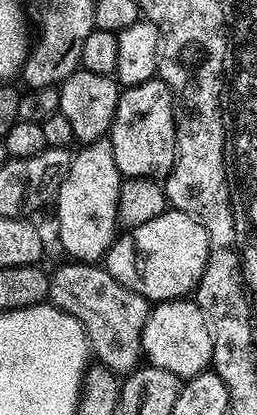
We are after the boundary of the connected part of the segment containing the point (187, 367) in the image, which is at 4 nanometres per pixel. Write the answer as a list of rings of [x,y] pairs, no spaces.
[[[174,300],[158,302],[150,309],[147,324],[143,328],[141,337],[141,352],[147,359],[148,365],[158,366],[167,372],[175,372],[182,380],[194,378],[197,374],[210,369],[213,360],[213,332],[209,329],[209,319],[197,307],[193,300]]]

